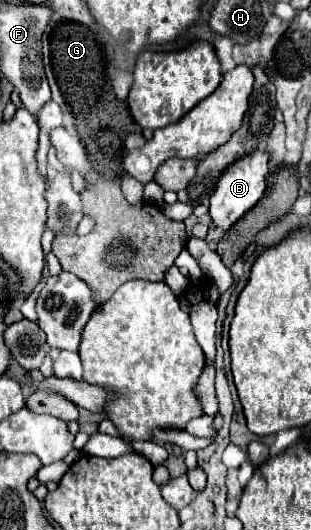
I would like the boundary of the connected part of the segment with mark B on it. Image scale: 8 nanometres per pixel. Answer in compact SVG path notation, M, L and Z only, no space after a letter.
M257 147L257 151L251 151L251 155L237 159L231 167L227 167L227 171L223 171L219 183L215 185L215 191L211 193L211 207L209 207L209 215L217 227L223 227L223 231L227 231L239 217L243 217L261 199L265 191L265 177L269 173L267 161L269 161L269 151L265 147Z

